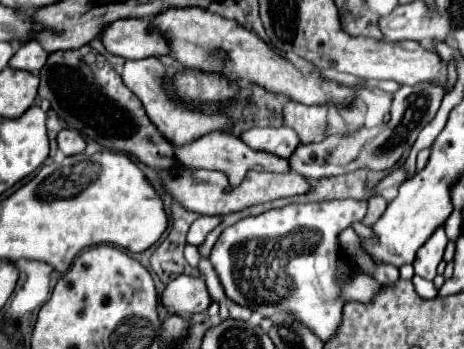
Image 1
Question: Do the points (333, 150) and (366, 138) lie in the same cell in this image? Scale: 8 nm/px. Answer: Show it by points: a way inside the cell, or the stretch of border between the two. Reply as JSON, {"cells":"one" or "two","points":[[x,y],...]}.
{"cells":"one","points":[[349,150]]}

